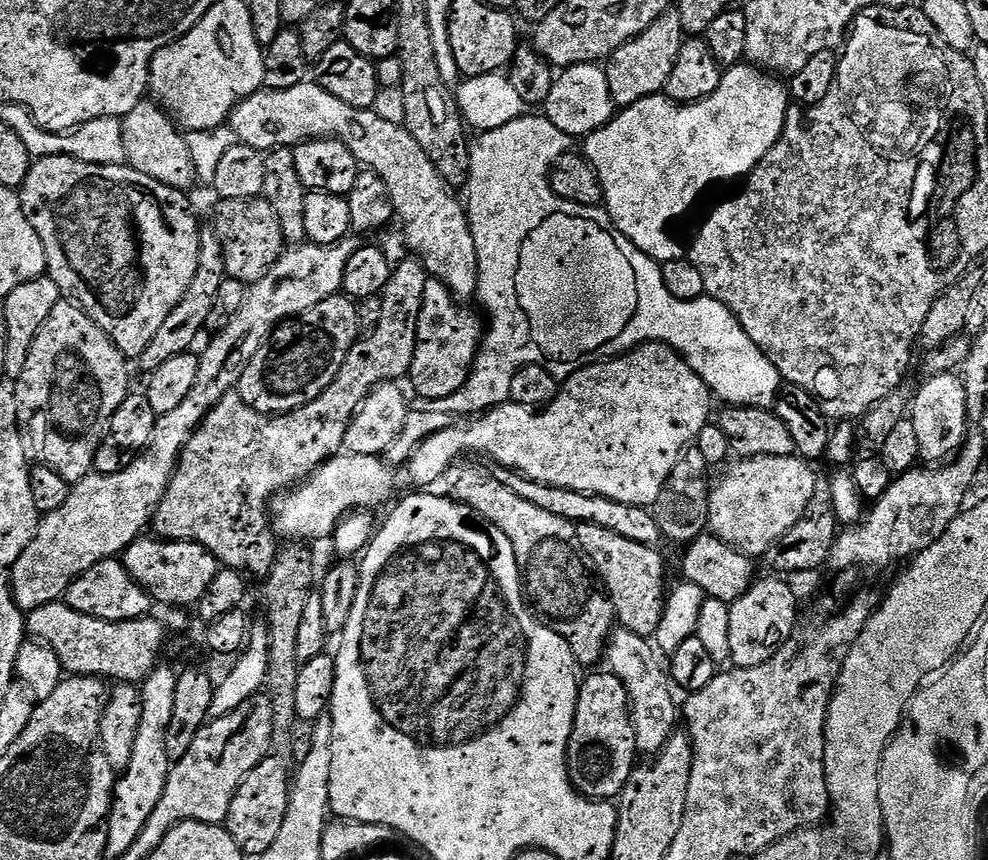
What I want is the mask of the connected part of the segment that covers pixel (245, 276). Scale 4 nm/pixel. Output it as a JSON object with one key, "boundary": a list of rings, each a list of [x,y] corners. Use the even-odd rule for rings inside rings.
{"boundary":[[[239,196],[237,200],[224,200],[221,205],[216,212],[214,231],[220,237],[225,273],[236,280],[261,280],[286,251],[282,226],[278,214],[274,214],[274,206],[258,196]]]}

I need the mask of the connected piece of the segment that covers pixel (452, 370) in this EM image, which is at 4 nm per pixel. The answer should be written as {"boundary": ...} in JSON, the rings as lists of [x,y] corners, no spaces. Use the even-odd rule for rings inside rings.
{"boundary":[[[429,278],[426,282],[426,290],[420,299],[420,316],[416,320],[416,349],[412,359],[411,391],[421,396],[424,402],[444,402],[455,397],[468,380],[468,371],[476,361],[476,351],[480,349],[481,339],[486,331],[486,324],[480,320],[468,308],[456,304],[457,297],[448,285],[443,284],[438,278]]]}

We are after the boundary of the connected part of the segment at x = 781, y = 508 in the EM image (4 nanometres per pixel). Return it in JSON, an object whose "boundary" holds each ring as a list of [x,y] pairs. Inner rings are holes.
{"boundary":[[[796,454],[750,457],[736,462],[708,497],[711,535],[745,555],[761,557],[802,518],[818,479],[812,468],[809,461]]]}

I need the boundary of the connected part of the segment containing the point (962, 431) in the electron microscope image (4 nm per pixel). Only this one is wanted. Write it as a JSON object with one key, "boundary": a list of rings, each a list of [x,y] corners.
{"boundary":[[[956,374],[929,376],[925,384],[910,400],[910,419],[916,435],[918,456],[924,462],[940,462],[957,449],[965,441],[970,421],[966,417],[966,390],[963,389],[961,377]]]}

